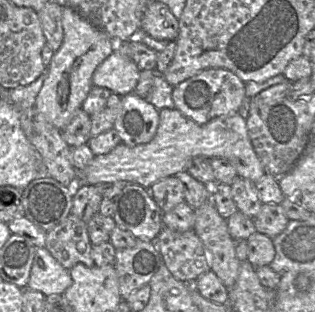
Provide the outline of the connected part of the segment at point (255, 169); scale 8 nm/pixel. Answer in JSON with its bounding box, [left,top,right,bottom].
[79,108,265,188]

